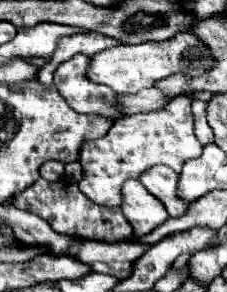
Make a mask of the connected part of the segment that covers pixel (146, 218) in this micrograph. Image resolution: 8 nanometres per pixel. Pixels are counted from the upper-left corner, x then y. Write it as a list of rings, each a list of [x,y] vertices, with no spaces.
[[[128,179],[122,185],[122,197],[124,199],[120,209],[128,223],[134,227],[134,237],[150,233],[154,227],[168,219],[162,203],[158,203],[158,199],[154,199],[154,195],[150,195],[136,179]]]

